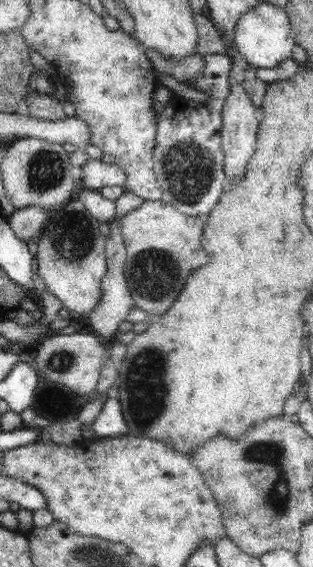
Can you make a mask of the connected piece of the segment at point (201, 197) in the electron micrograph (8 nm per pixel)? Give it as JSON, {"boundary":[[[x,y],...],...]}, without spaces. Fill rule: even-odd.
{"boundary":[[[206,54],[204,59],[204,71],[196,76],[193,85],[198,91],[206,93],[208,99],[204,102],[177,97],[174,93],[169,97],[167,104],[163,107],[156,125],[156,143],[153,151],[153,170],[158,183],[163,191],[163,201],[171,204],[178,212],[192,217],[204,217],[212,212],[218,203],[227,179],[224,175],[224,150],[222,150],[221,113],[230,93],[228,73],[232,71],[232,62],[225,54]]]}

